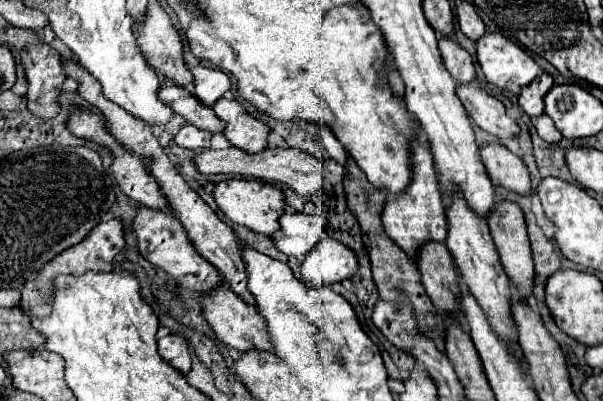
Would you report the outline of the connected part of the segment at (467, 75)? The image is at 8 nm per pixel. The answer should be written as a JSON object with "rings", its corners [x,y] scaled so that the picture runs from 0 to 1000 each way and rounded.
{"rings":[[[731,92],[728,127],[731,127],[731,142],[735,142],[741,177],[748,182],[748,192],[758,207],[781,207],[788,197],[788,167],[784,167],[781,137],[755,97]]]}

